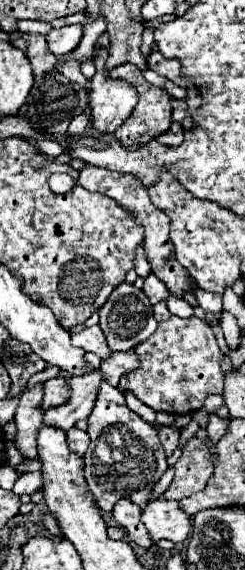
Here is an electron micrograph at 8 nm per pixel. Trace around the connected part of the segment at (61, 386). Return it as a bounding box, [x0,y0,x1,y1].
[41,378,67,410]

